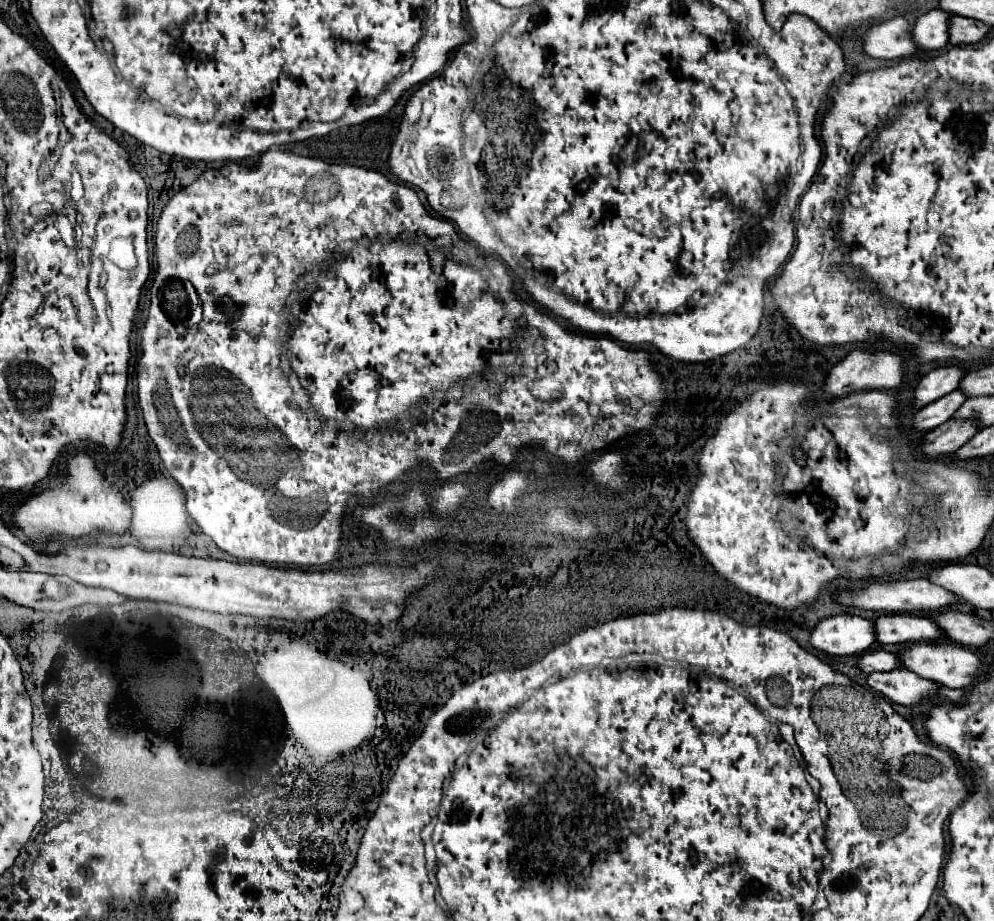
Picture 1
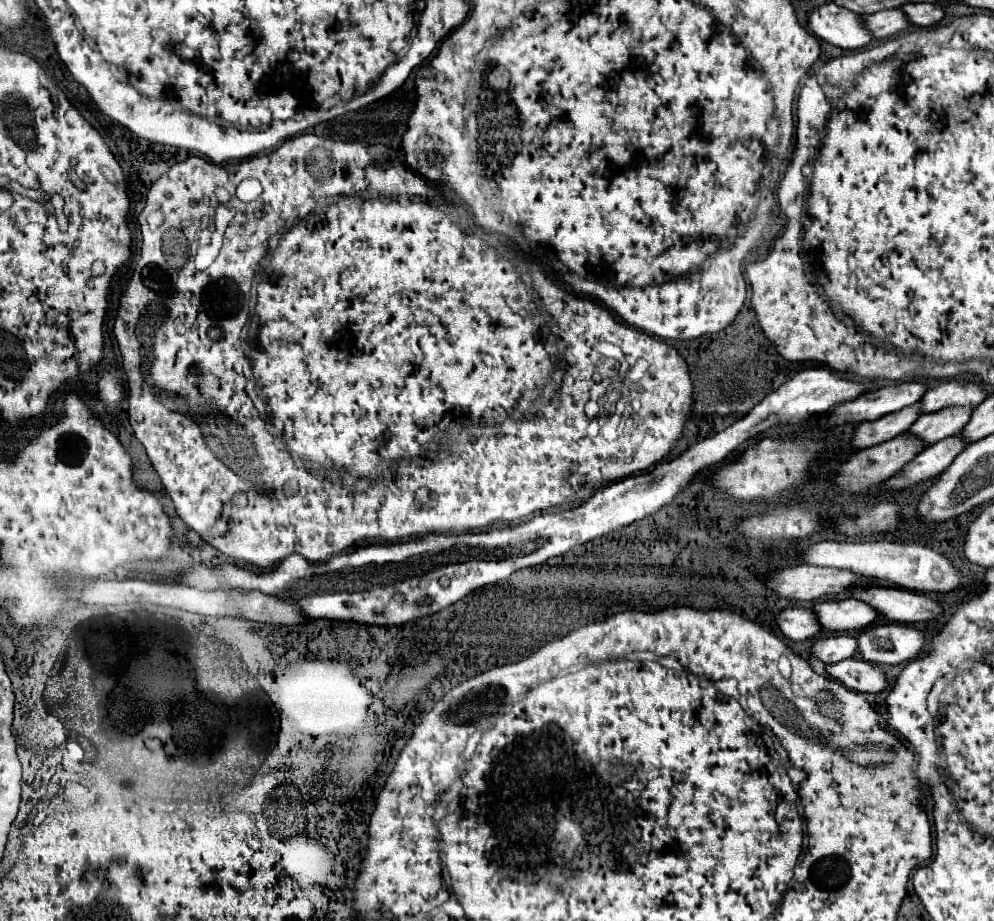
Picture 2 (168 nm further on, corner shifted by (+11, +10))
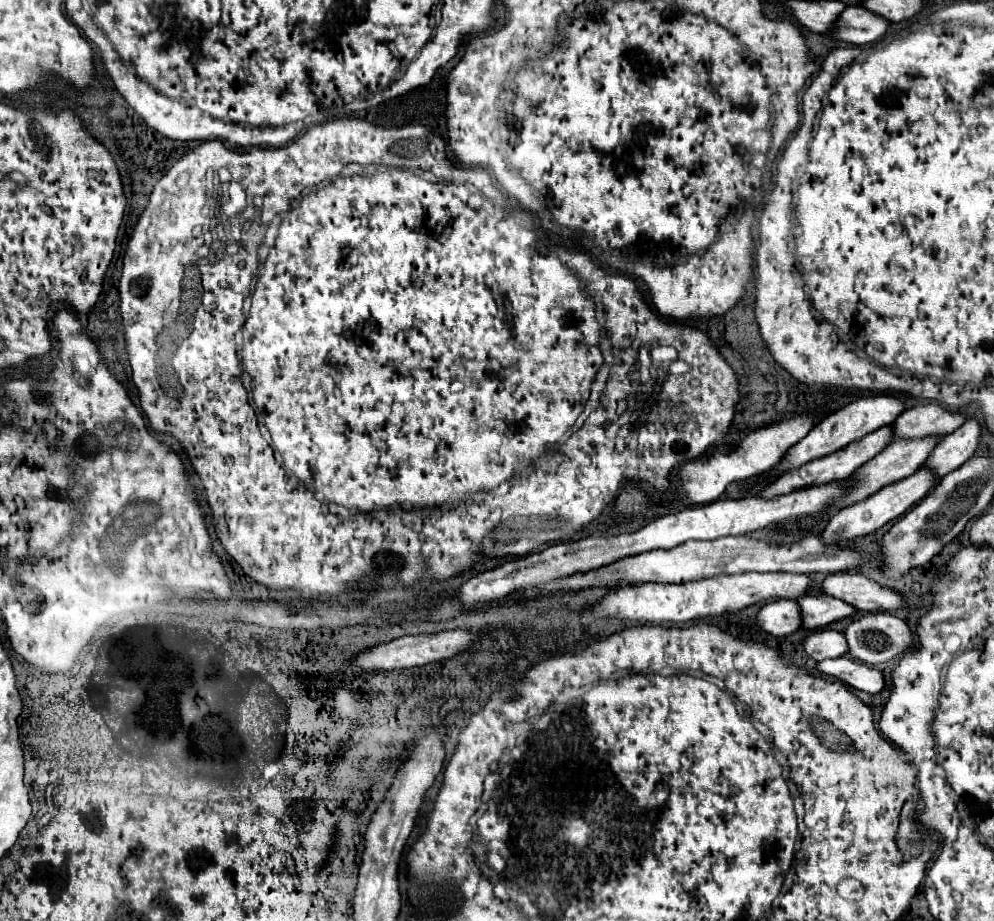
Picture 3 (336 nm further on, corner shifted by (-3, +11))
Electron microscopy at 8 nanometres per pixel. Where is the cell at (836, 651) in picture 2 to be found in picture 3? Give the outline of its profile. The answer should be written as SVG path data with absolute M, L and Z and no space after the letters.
M823 628L823 630L815 630L809 636L805 636L803 648L805 648L807 656L821 662L827 658L839 658L839 656L847 654L847 640L845 640L843 632Z

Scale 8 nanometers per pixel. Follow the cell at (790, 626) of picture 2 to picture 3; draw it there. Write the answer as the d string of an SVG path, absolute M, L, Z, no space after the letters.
M775 600L761 606L755 624L767 634L787 636L801 628L801 612L795 600Z

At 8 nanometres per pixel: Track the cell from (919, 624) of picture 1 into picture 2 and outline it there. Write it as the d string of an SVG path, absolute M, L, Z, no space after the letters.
M843 599L843 601L823 601L813 607L823 629L829 631L861 631L875 621L881 619L871 605L865 605L859 599Z

